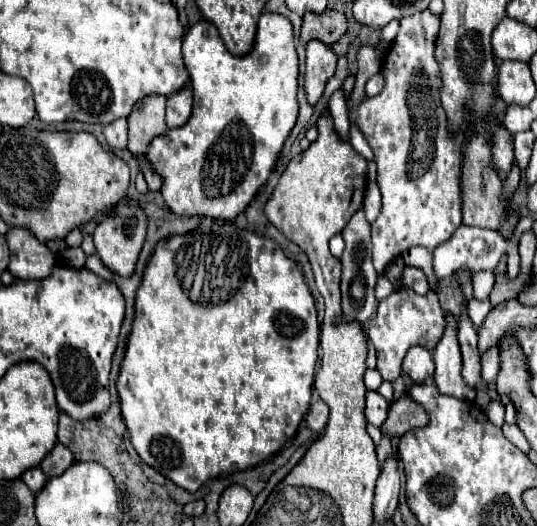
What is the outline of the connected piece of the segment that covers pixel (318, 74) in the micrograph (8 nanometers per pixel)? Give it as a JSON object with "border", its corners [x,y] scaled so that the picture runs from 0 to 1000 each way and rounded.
{"border":[[[579,76],[572,84],[572,122],[568,122],[568,179],[579,202],[587,202],[605,171],[605,160],[624,141],[628,103],[601,80]]]}

